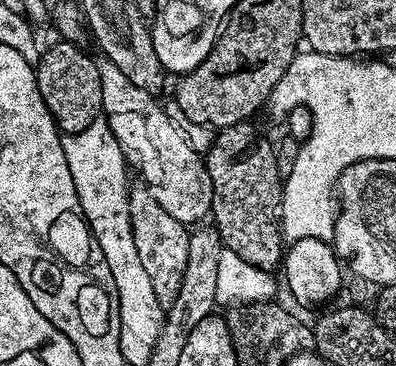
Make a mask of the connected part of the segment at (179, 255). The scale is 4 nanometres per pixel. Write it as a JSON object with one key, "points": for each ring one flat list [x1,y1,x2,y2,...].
{"points":[[144,183,134,184,130,188,129,214,139,263,143,263,143,271,147,271,147,279,151,279,155,299,159,299,162,310,169,310,175,303,176,296,179,295,179,287,182,286,187,266,190,230,178,219,173,219,167,211,163,211,163,207,159,205,149,186]]}

